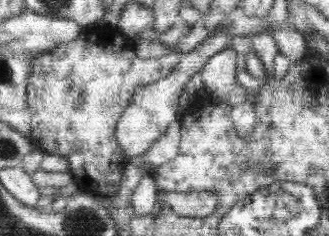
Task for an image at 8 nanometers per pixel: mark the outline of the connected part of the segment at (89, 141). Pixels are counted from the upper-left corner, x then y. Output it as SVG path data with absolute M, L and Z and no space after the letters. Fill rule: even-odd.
M81 33L72 42L62 42L50 52L32 58L32 74L28 78L27 101L32 113L30 138L44 153L67 158L74 181L82 192L110 197L117 194L119 180L130 160L123 155L115 138L115 128L124 109L130 104L137 86L158 82L168 76L182 60L184 53L168 52L158 58L138 58L130 40L111 34L110 42L90 42Z

